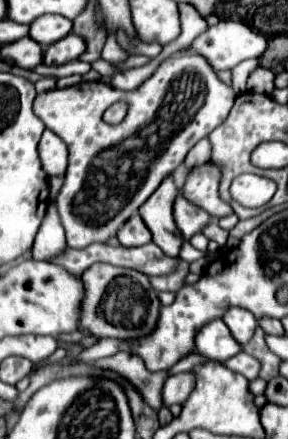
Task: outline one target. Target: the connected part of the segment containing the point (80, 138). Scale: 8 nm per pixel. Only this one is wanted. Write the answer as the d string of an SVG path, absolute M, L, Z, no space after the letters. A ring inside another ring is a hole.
M195 54L165 60L151 78L147 78L139 88L129 92L121 92L105 82L79 82L69 88L53 88L49 92L37 94L33 102L33 112L69 148L69 166L65 172L65 182L55 198L55 206L67 234L67 246L85 248L93 242L107 242L111 236L115 236L117 230L157 190L161 180L173 174L173 170L185 160L187 152L201 138L209 136L213 128L225 122L233 102L233 88L217 78L217 74L203 56ZM119 100L125 100L129 104L125 120L117 126L105 124L101 118L103 108L109 108Z

